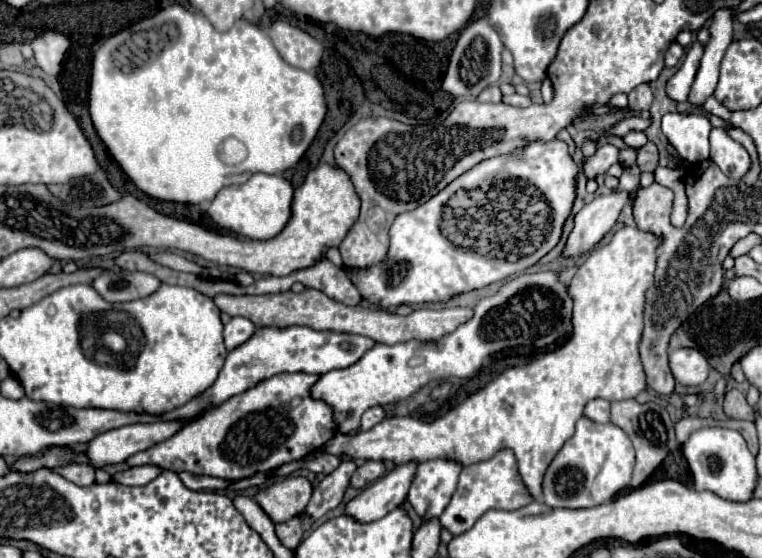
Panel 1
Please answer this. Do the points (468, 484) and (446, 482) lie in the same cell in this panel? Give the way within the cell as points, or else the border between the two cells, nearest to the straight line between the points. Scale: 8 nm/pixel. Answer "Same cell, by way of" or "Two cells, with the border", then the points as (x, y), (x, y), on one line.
Two cells, with the border (439, 518), (445, 507), (449, 504), (449, 501), (451, 501), (451, 497), (455, 494), (459, 475), (464, 466)

